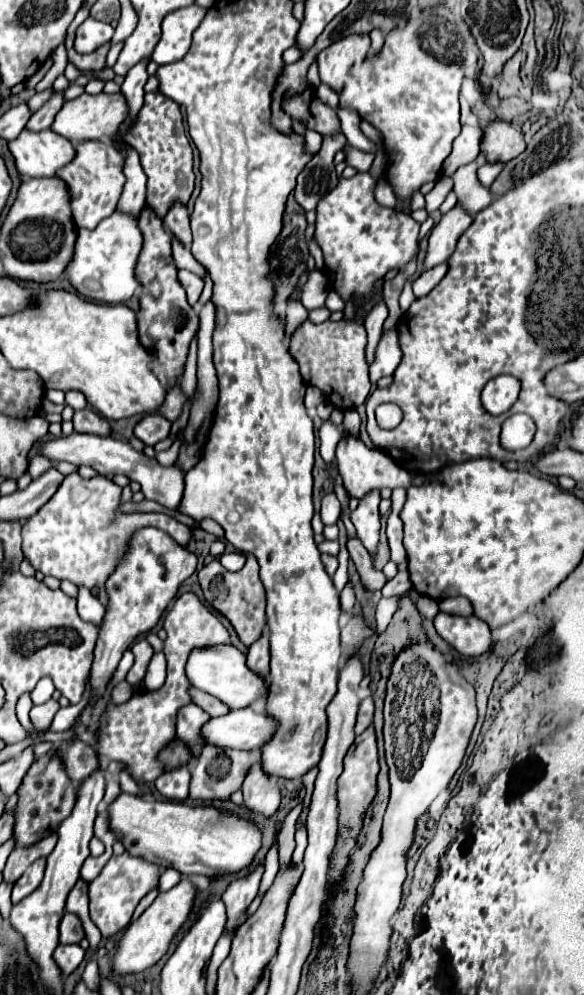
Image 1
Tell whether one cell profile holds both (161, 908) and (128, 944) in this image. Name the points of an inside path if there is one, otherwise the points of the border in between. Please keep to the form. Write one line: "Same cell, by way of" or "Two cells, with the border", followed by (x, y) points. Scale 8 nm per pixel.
Same cell, by way of (153, 919)

